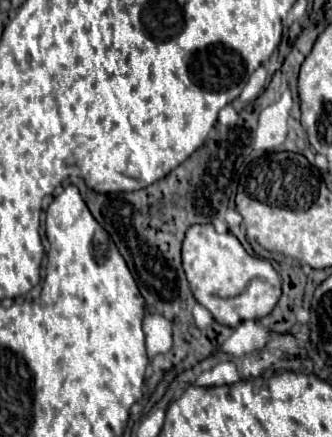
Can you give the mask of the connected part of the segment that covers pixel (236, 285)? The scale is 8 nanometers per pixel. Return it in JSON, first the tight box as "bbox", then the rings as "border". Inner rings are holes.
{"bbox":[183,225,281,327],"border":[[[193,225],[183,241],[183,269],[195,299],[227,327],[269,315],[281,297],[281,277],[269,261],[249,255],[231,233],[217,233],[213,225]]]}

